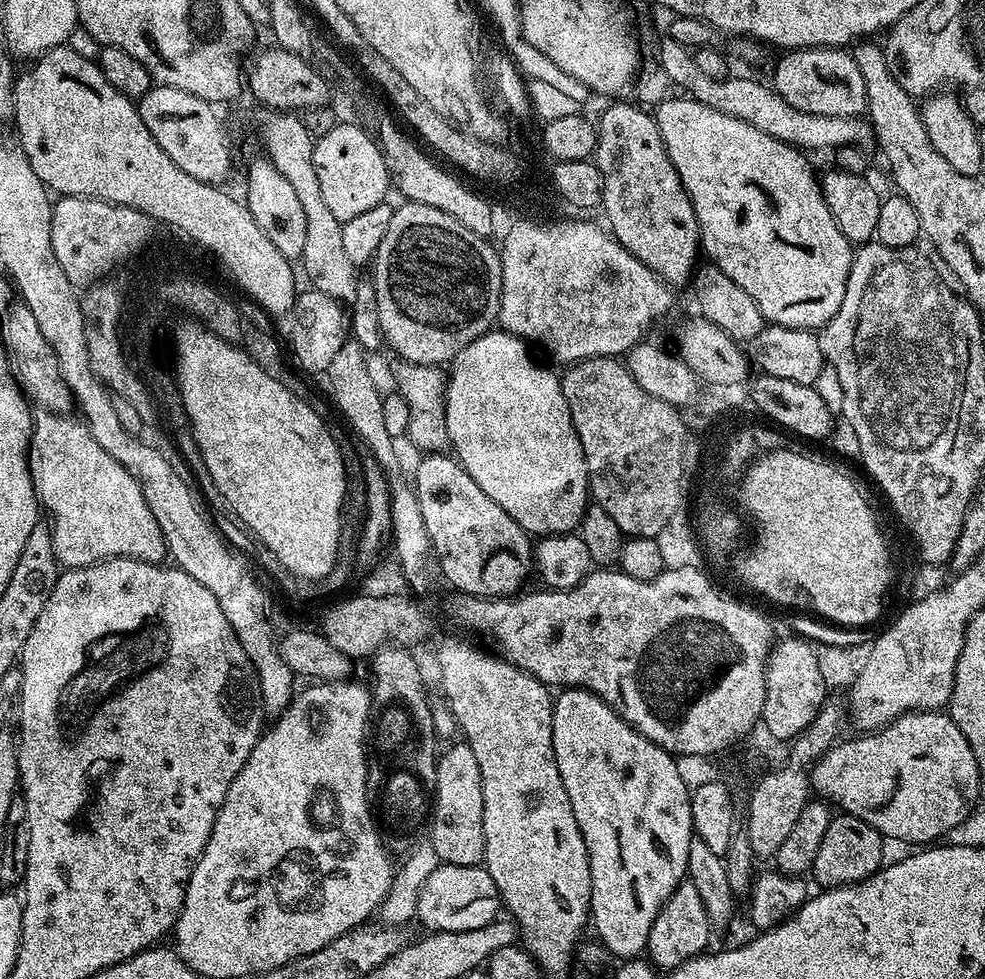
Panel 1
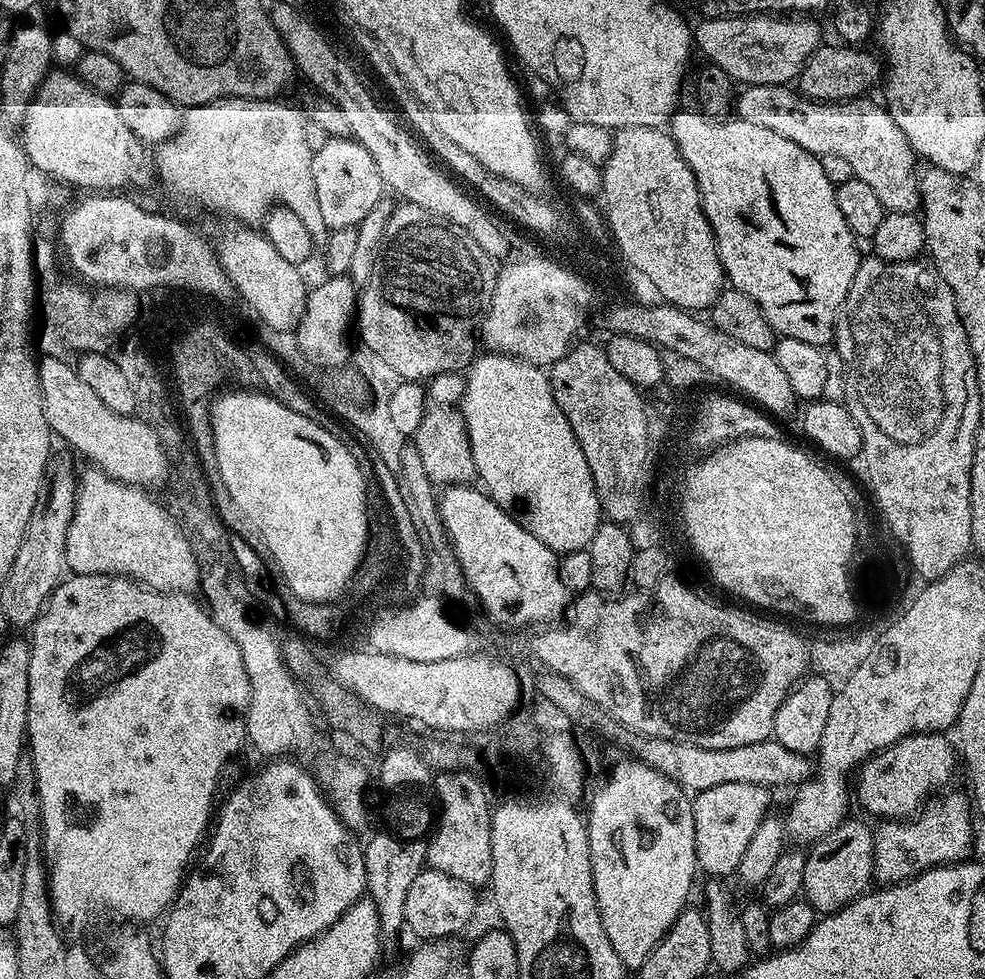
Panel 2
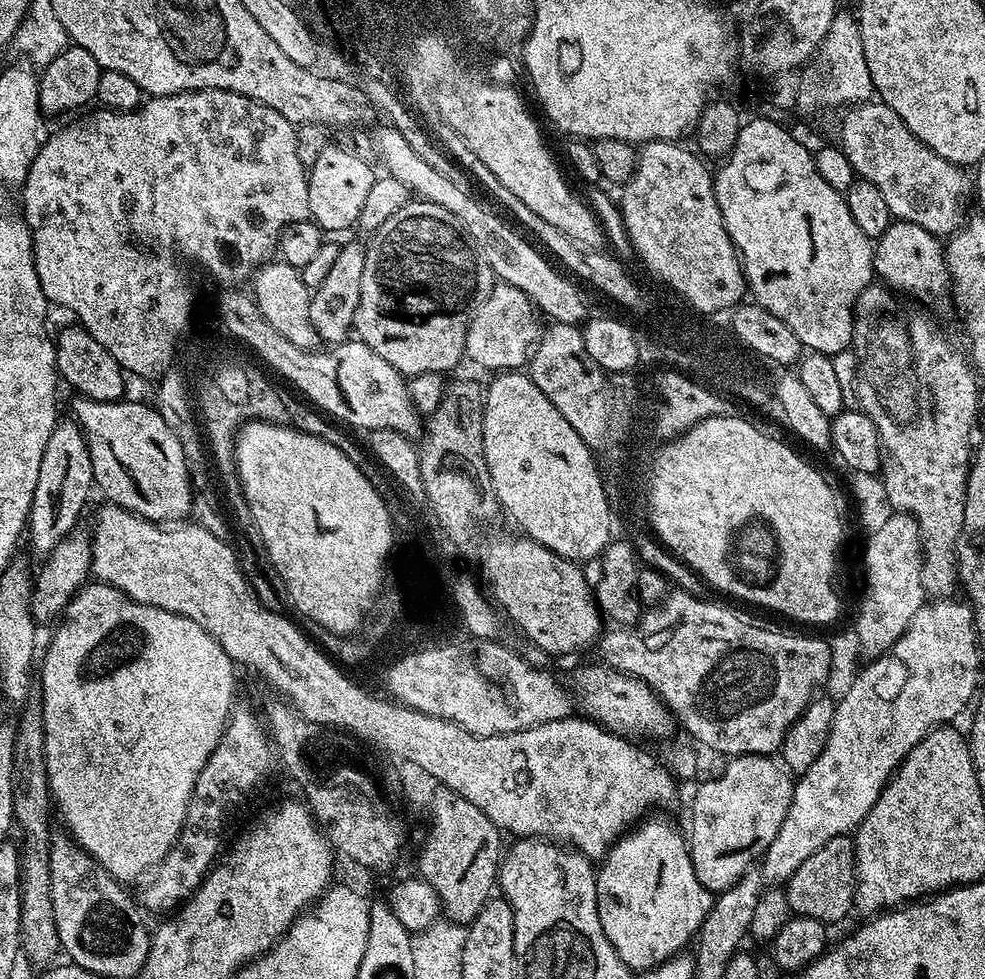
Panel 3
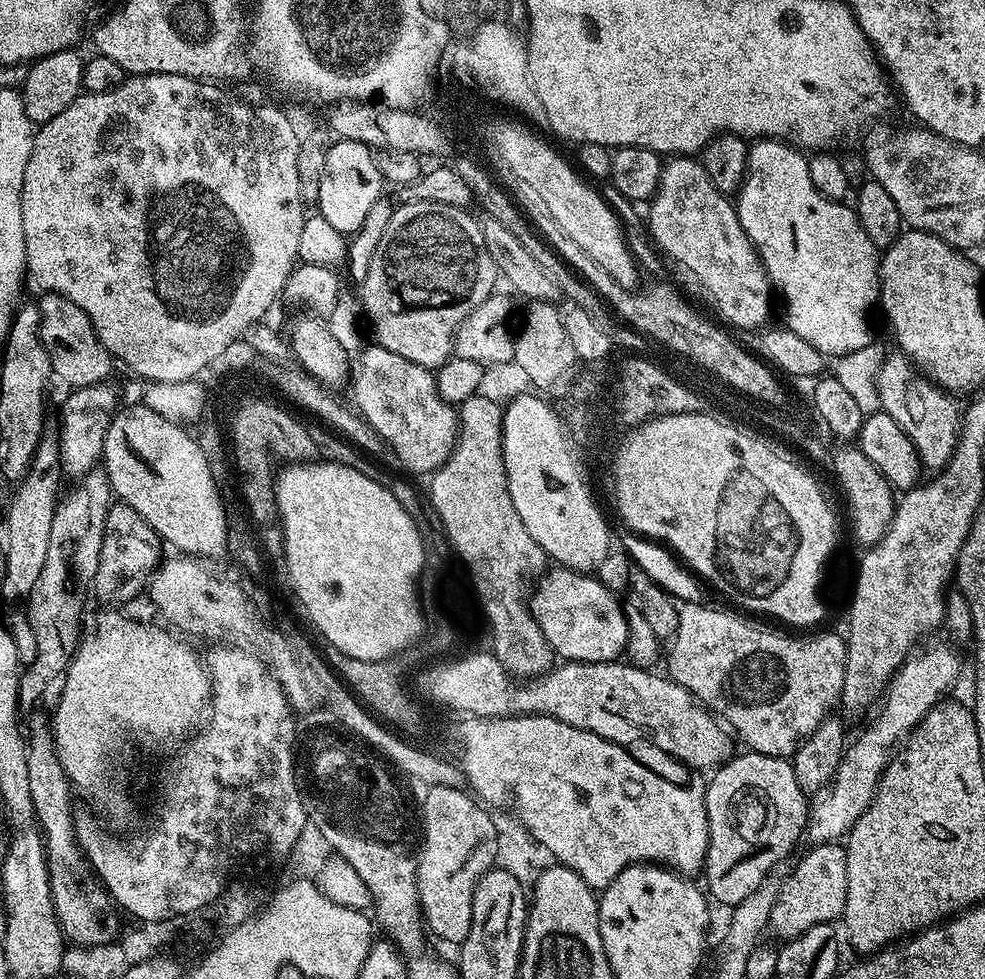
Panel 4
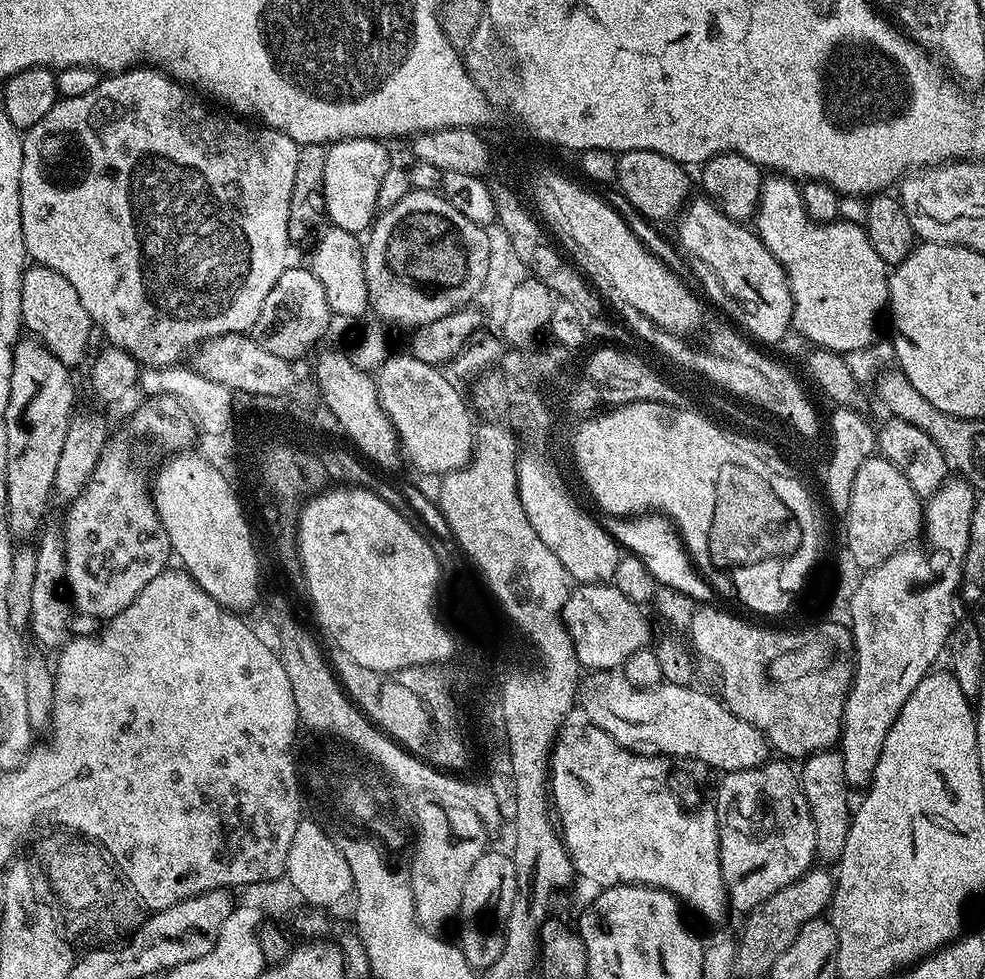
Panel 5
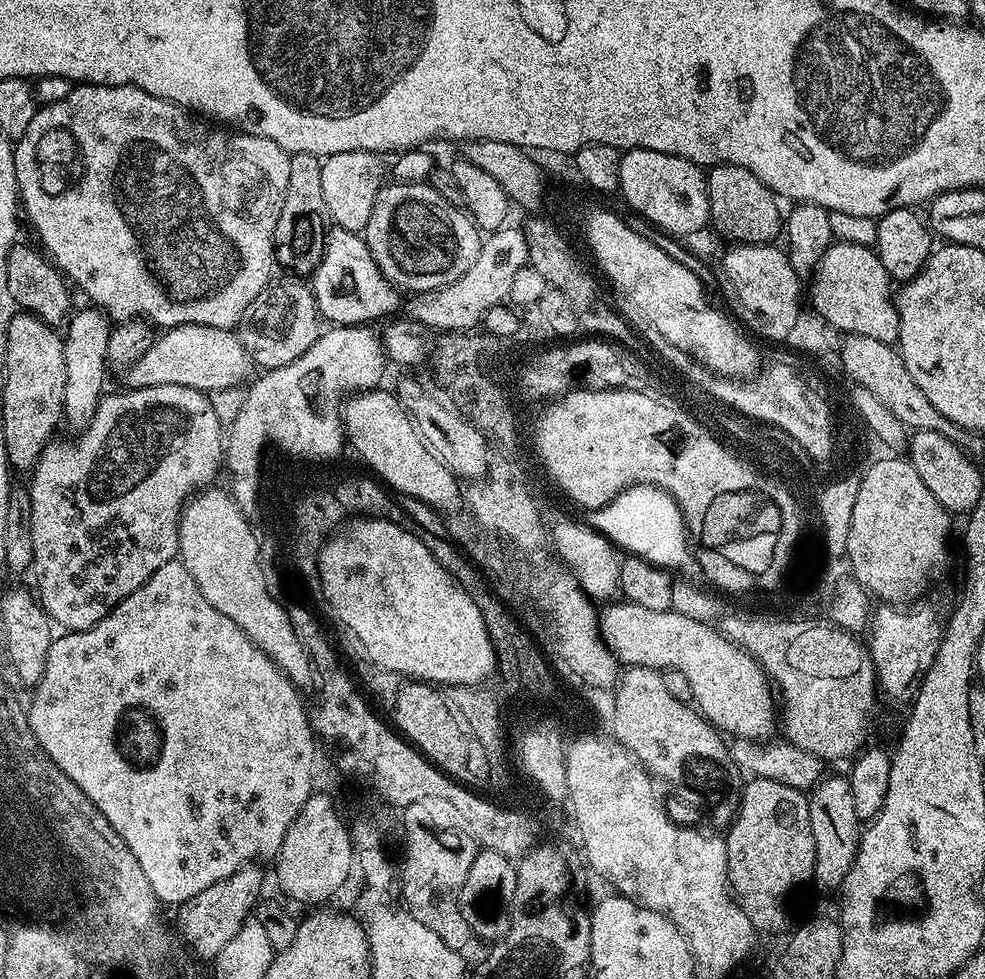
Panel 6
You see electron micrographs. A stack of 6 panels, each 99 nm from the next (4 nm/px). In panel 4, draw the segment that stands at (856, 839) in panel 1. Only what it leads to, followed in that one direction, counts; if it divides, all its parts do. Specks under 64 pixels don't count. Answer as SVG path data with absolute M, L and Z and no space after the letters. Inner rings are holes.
M829 842L826 844L818 844L807 849L809 852L801 858L796 864L796 869L792 873L787 873L784 876L784 885L778 890L778 898L774 898L774 910L770 910L770 918L768 919L768 928L770 932L773 932L776 936L781 936L781 941L787 942L798 938L806 930L810 930L814 926L819 924L832 924L839 921L844 915L844 907L846 906L846 890L848 889L848 883L846 882L846 847L840 842Z

